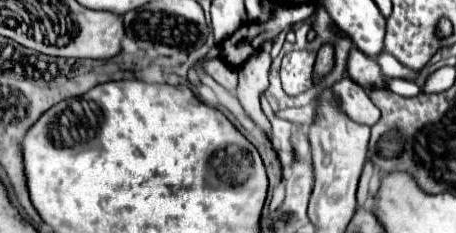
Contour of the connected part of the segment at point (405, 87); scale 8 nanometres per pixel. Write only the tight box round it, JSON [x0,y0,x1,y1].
[388,79,418,97]

